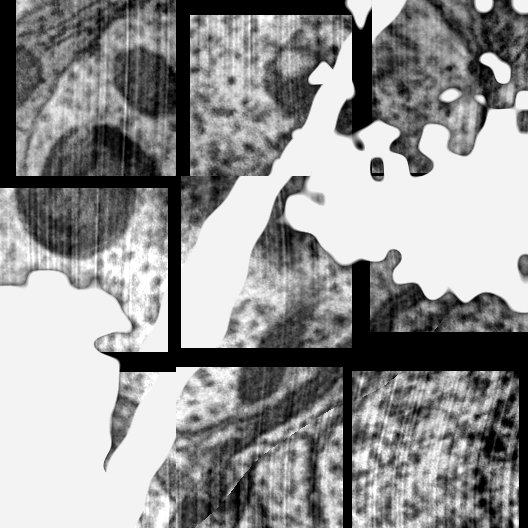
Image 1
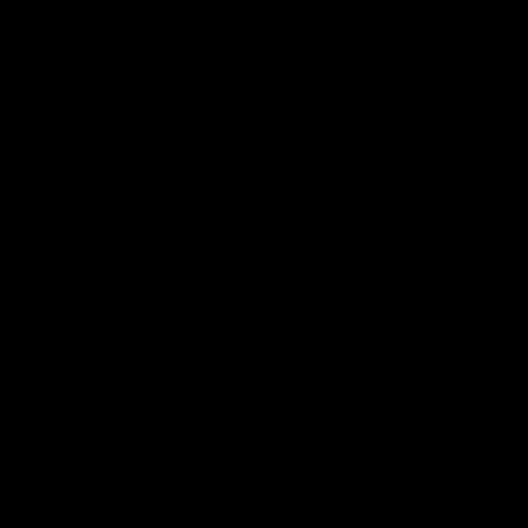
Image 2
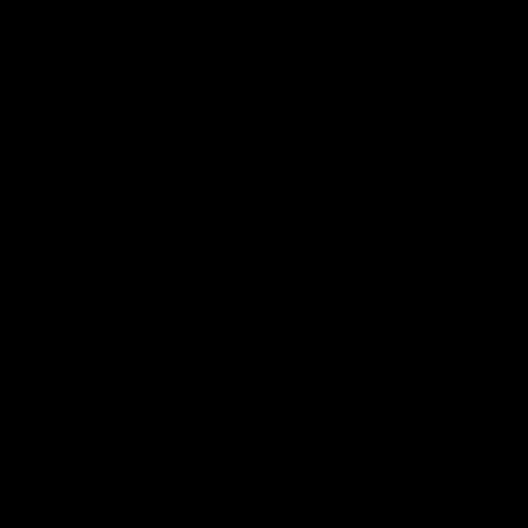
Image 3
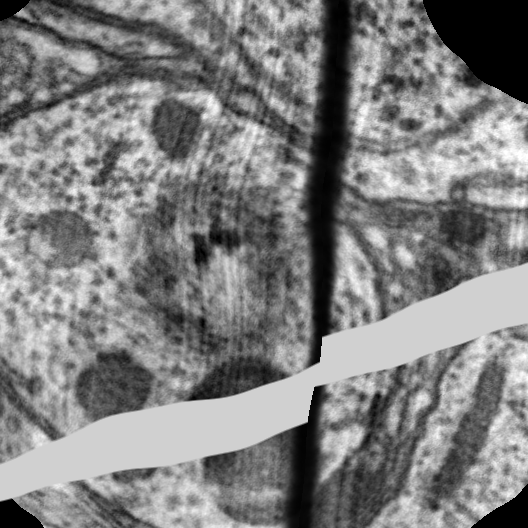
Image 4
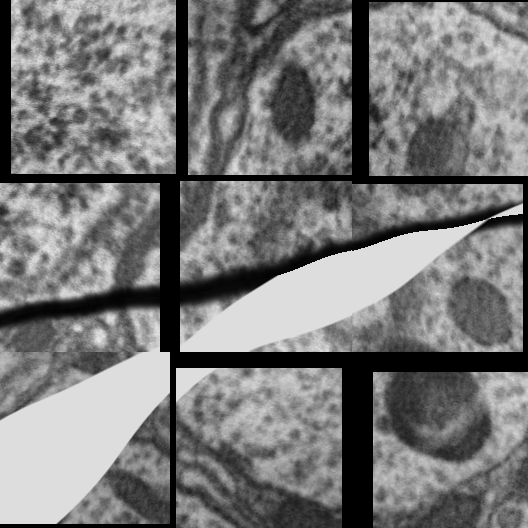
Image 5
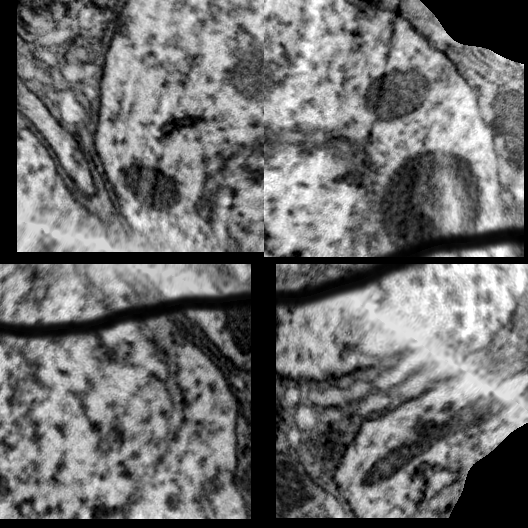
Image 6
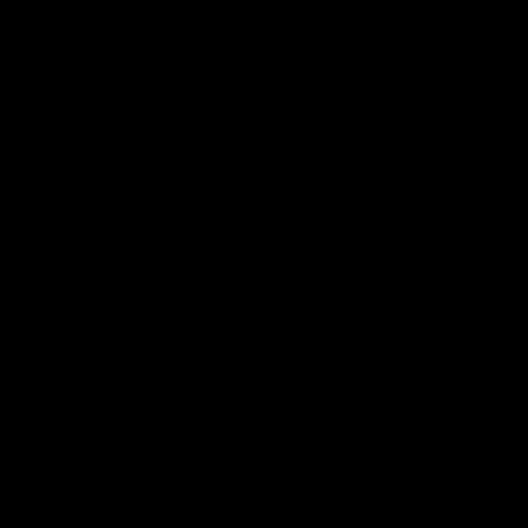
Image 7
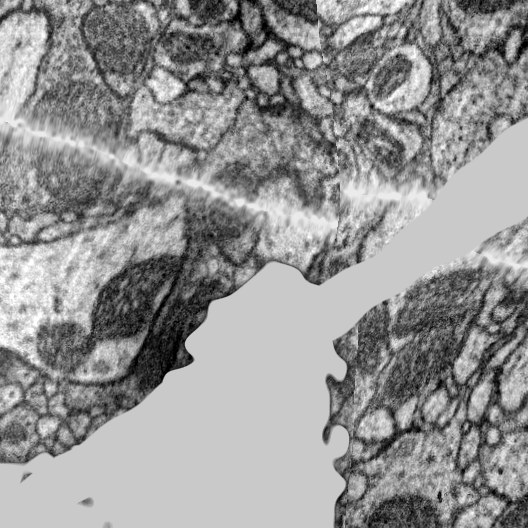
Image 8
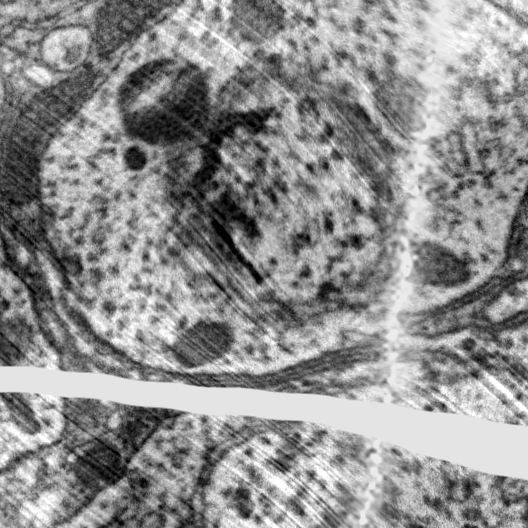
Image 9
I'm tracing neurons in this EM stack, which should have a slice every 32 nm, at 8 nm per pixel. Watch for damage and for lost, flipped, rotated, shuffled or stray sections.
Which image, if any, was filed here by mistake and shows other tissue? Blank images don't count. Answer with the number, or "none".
8

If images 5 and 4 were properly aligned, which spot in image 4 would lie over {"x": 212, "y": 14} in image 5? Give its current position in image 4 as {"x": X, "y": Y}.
{"x": 210, "y": 23}

